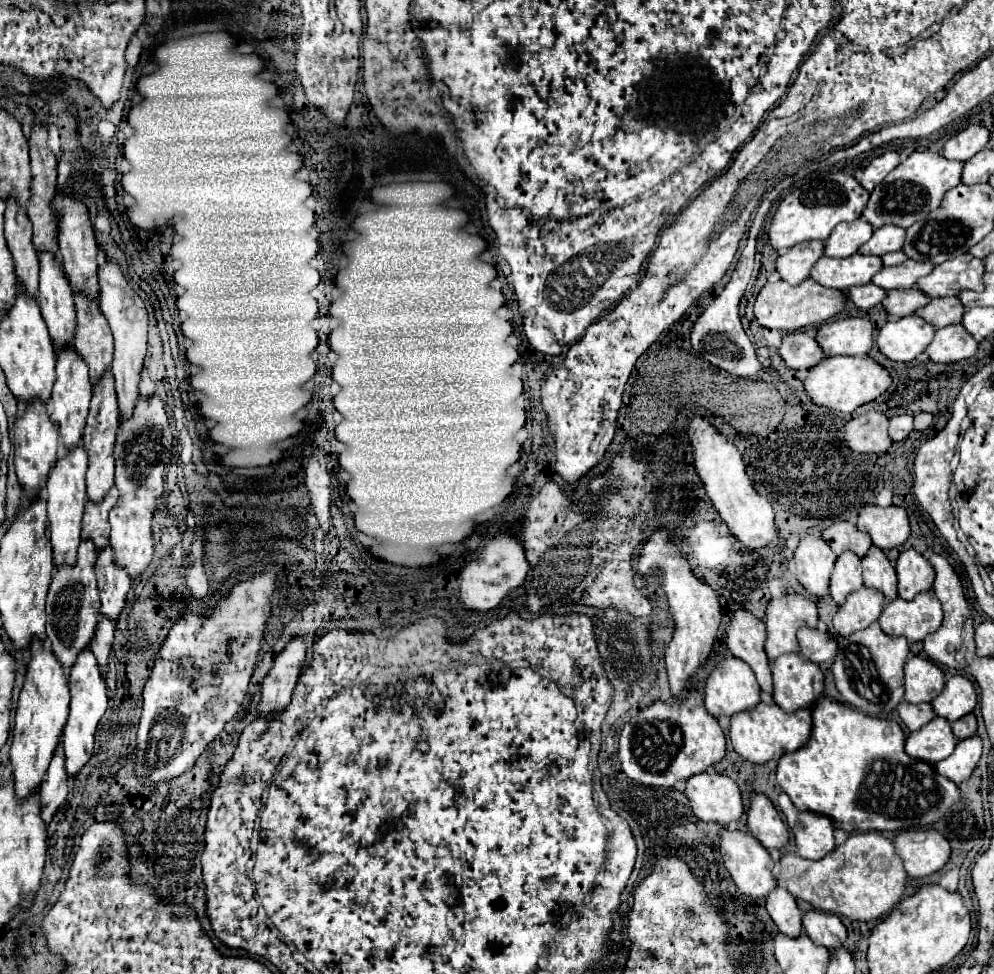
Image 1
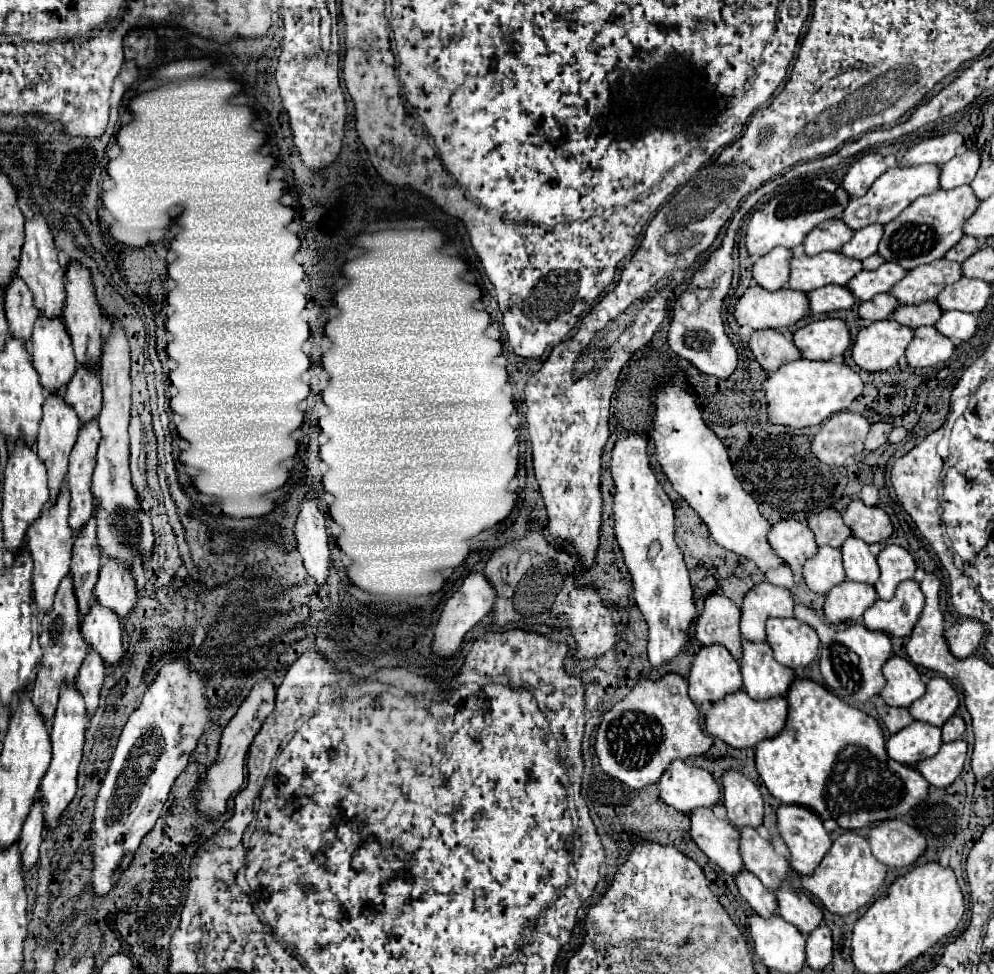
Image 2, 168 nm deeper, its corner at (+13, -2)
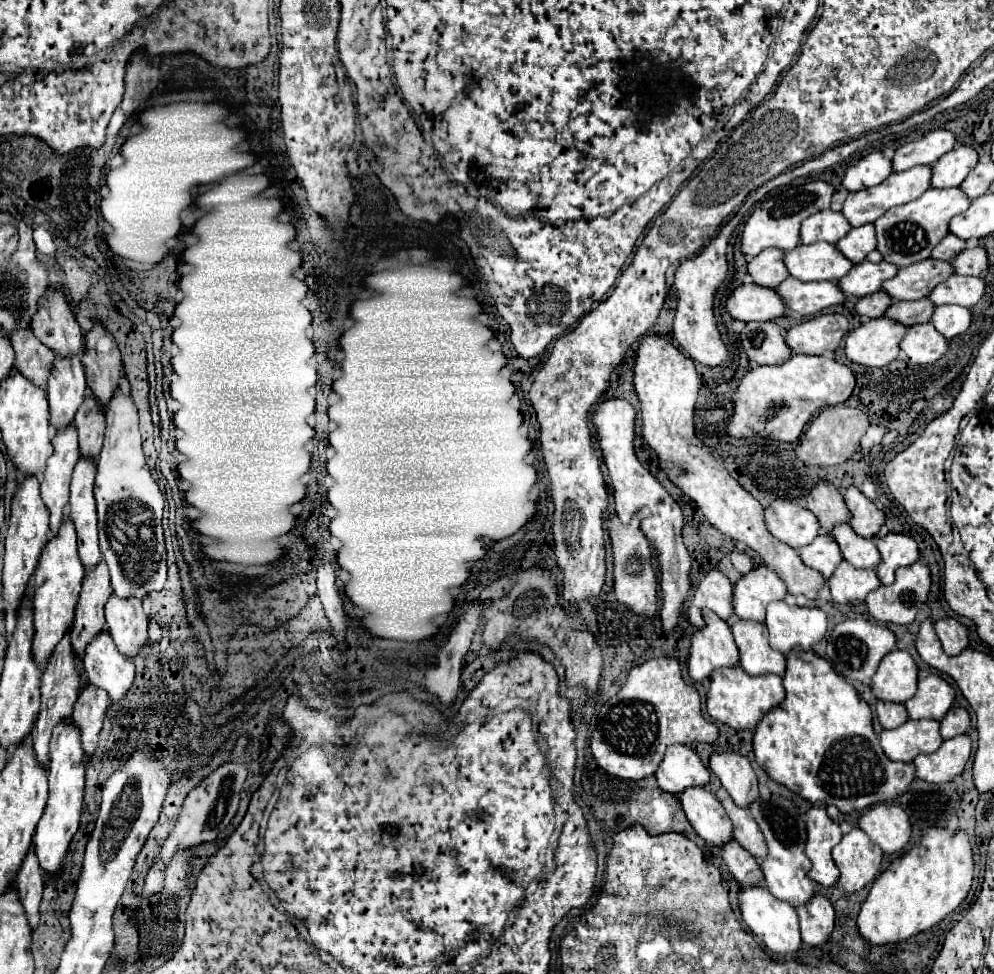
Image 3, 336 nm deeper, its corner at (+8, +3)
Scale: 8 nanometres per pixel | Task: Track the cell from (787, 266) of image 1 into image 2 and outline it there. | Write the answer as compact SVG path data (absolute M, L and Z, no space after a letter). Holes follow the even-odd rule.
M773 248L753 264L753 278L765 290L779 290L789 282L793 254L787 248Z

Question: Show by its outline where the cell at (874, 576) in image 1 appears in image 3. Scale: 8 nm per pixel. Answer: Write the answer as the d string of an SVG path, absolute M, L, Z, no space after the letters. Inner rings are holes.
M838 523L830 531L832 539L840 545L842 557L860 569L876 569L880 553L870 539L864 539L852 531L848 523Z

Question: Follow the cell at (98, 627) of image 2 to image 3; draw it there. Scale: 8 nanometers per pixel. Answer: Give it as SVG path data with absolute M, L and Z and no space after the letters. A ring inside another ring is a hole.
M106 631L92 641L92 647L88 647L84 667L88 681L94 683L94 687L104 689L110 703L120 703L134 683L134 663L128 663L128 659L116 651L116 645Z

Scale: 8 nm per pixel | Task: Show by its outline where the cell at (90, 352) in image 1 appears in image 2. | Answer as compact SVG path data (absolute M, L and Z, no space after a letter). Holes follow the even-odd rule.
M77 366L71 382L65 386L67 404L73 404L81 422L89 422L99 416L101 410L101 382L99 368Z

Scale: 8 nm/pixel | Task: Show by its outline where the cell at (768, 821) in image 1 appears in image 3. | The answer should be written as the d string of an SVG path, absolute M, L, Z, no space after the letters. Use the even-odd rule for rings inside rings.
M712 753L708 765L738 807L748 807L748 803L758 797L756 773L744 755Z

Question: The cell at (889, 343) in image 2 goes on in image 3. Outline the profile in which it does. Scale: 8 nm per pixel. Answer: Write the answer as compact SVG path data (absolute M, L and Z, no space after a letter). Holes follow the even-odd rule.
M888 317L870 319L846 335L844 353L852 363L884 367L898 357L898 343L904 337L904 331L904 325Z

